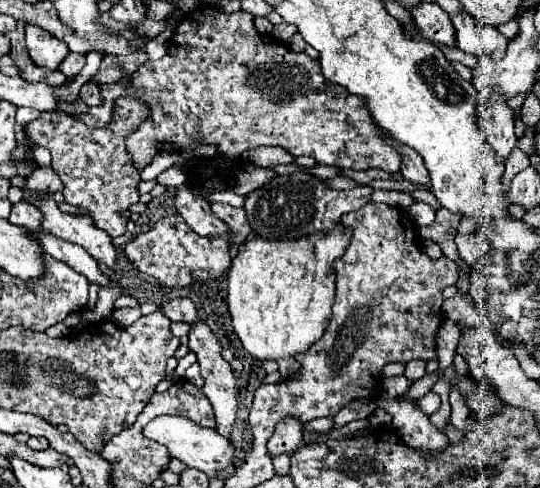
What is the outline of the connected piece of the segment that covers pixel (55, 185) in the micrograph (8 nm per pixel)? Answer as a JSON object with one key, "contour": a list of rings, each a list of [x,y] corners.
{"contour":[[[37,167],[25,181],[31,190],[49,191],[51,193],[63,191],[63,184],[59,176],[51,167]]]}

